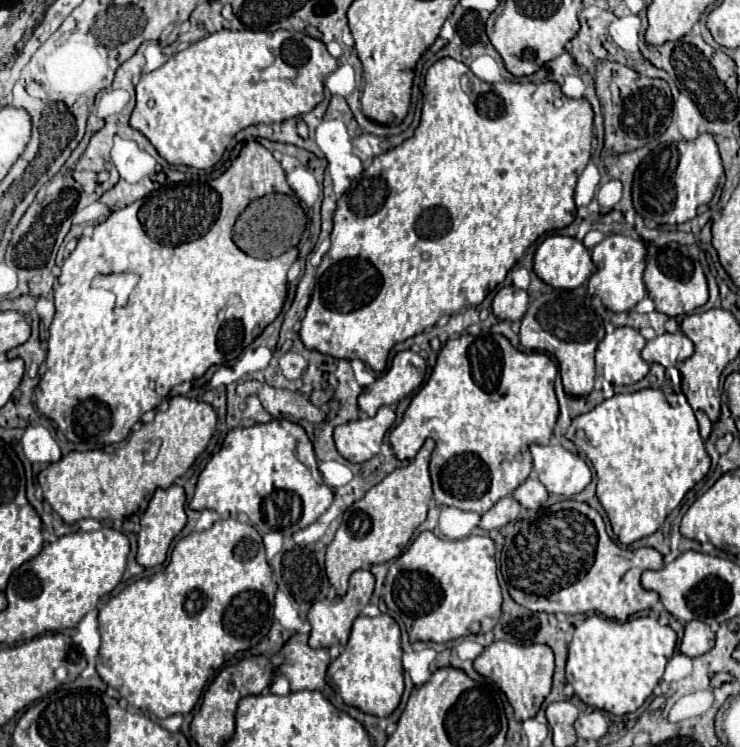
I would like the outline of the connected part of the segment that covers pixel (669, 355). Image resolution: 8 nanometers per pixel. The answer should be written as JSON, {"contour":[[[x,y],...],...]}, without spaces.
{"contour":[[[665,332],[665,334],[649,340],[643,348],[643,360],[647,364],[657,362],[665,368],[681,364],[691,354],[693,354],[693,342],[683,332],[675,332],[675,334]]]}

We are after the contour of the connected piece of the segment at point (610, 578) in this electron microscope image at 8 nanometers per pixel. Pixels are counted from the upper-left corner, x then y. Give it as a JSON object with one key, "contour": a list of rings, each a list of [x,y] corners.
{"contour":[[[577,500],[557,502],[537,510],[535,518],[523,516],[509,524],[501,552],[501,574],[517,604],[549,614],[599,612],[621,622],[659,600],[657,592],[647,592],[639,578],[643,570],[661,566],[663,556],[655,548],[619,548],[607,536],[601,514]]]}

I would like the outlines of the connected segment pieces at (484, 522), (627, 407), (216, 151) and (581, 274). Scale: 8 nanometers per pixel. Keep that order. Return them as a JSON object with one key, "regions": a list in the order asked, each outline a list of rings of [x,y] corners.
{"regions":[[[[505,496],[505,498],[501,498],[491,510],[487,510],[487,512],[481,516],[479,528],[483,528],[483,530],[503,528],[503,526],[507,526],[509,522],[513,522],[513,520],[517,518],[519,510],[521,510],[521,504],[517,504],[515,498]]],[[[643,388],[633,394],[615,394],[603,400],[591,412],[573,418],[565,436],[591,460],[597,474],[597,498],[621,544],[633,544],[635,540],[651,536],[667,514],[677,508],[683,496],[705,478],[711,464],[687,398],[653,388]]],[[[219,30],[171,56],[161,68],[141,74],[135,86],[137,104],[131,114],[131,128],[139,130],[169,164],[211,168],[217,164],[229,140],[253,124],[273,124],[313,110],[323,100],[323,80],[337,70],[337,60],[321,40],[301,32],[233,32]]],[[[547,236],[535,252],[533,272],[553,288],[573,290],[595,272],[595,264],[591,252],[579,240]]]]}

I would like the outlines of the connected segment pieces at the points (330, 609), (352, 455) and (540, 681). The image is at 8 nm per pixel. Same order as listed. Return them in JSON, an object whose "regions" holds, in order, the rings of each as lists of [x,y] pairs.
{"regions":[[[[357,570],[357,572],[351,574],[349,590],[347,590],[345,596],[339,596],[335,600],[321,600],[321,602],[313,604],[311,610],[307,612],[307,620],[311,624],[309,646],[311,648],[329,648],[331,644],[343,644],[345,646],[347,638],[349,638],[349,632],[351,632],[353,620],[369,604],[369,598],[373,594],[373,584],[375,584],[375,578],[369,570]]],[[[381,406],[373,418],[359,418],[337,426],[333,432],[337,452],[353,462],[363,464],[381,450],[385,432],[393,426],[395,412],[389,406]]],[[[503,640],[493,642],[491,646],[487,646],[473,662],[475,670],[485,676],[491,678],[507,696],[509,704],[515,710],[515,718],[519,722],[533,718],[539,710],[539,706],[543,704],[545,696],[551,690],[551,678],[553,678],[553,652],[549,646],[545,644],[531,644],[531,646],[517,646],[517,644],[505,644]]]]}

